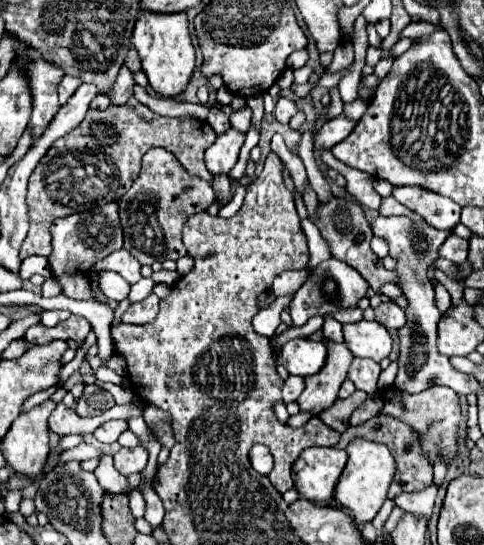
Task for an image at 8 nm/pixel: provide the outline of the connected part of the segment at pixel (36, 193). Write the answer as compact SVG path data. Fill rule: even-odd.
M130 98L124 106L108 106L106 110L88 110L78 128L58 138L46 156L34 168L28 180L28 208L30 208L30 232L20 248L20 260L28 256L50 256L52 234L50 226L54 218L66 218L76 214L78 208L98 208L106 202L114 202L126 194L134 178L140 172L142 156L156 146L172 152L186 172L200 176L210 186L214 176L204 166L204 150L216 140L216 132L192 116L158 116L146 104Z

